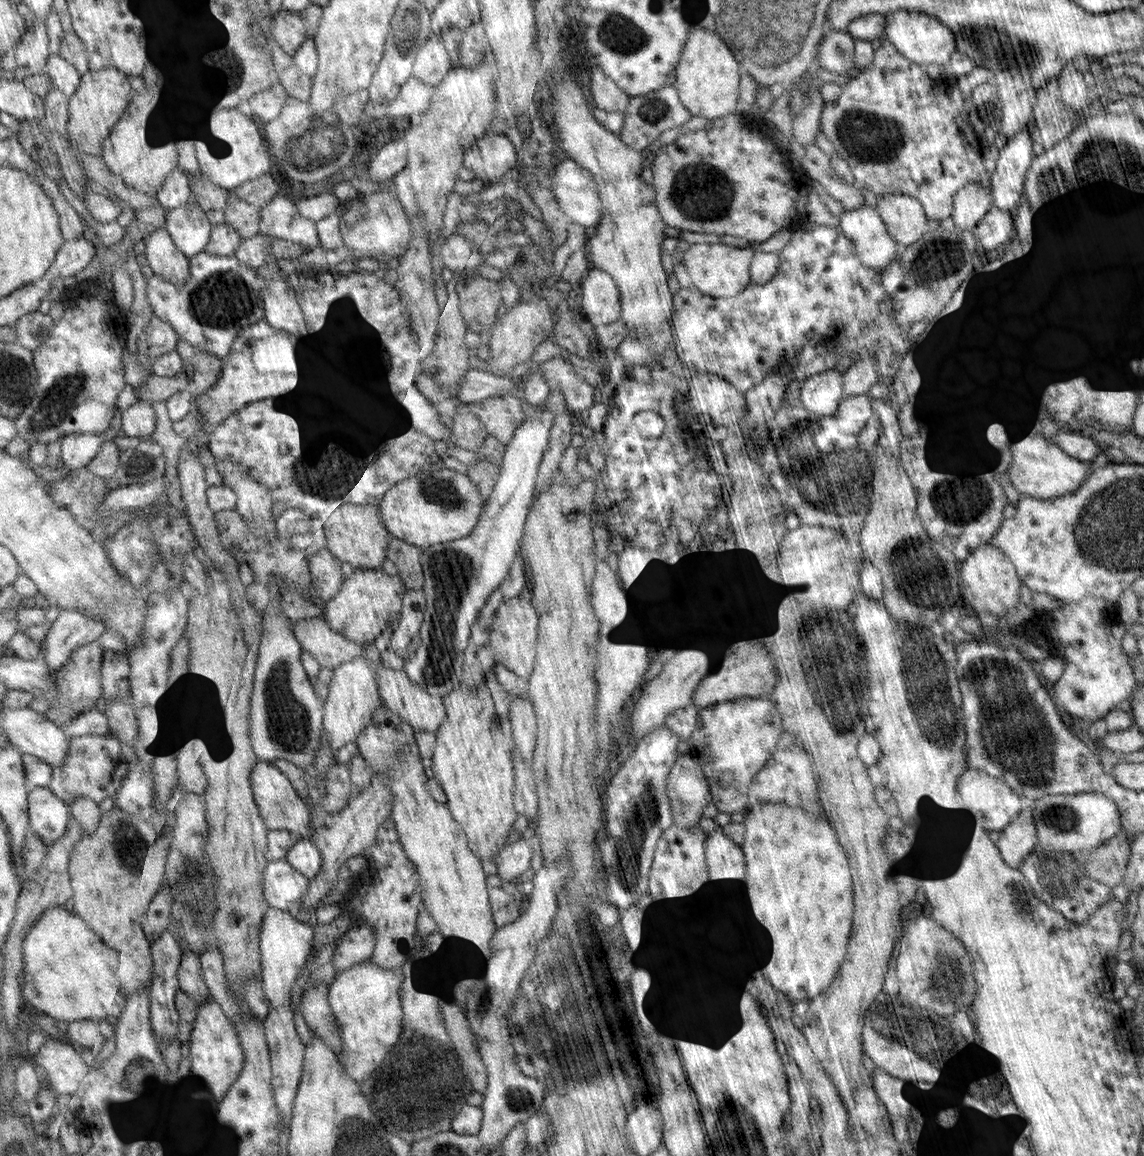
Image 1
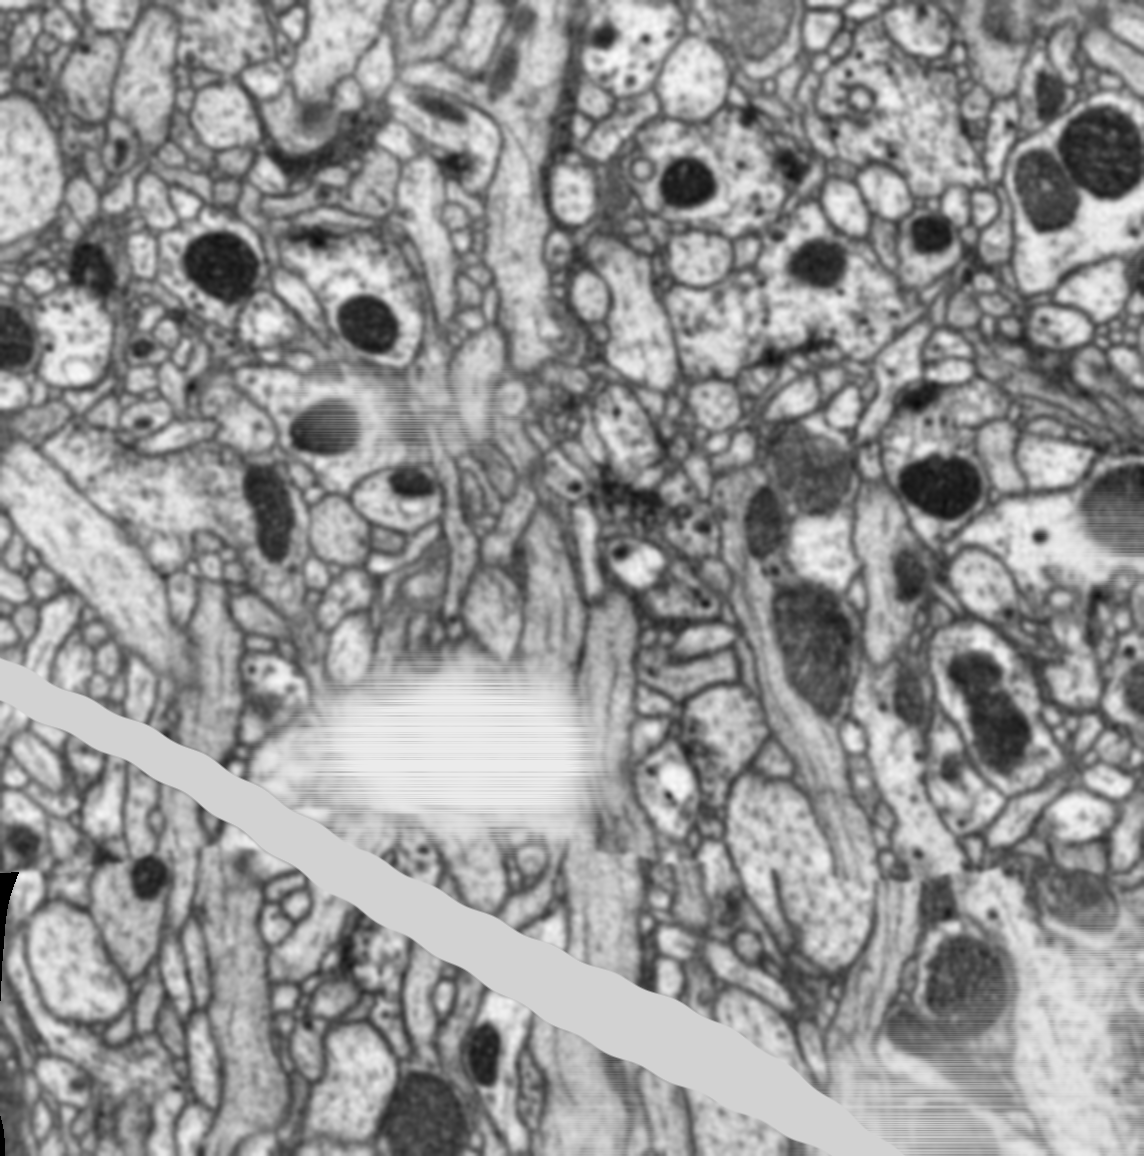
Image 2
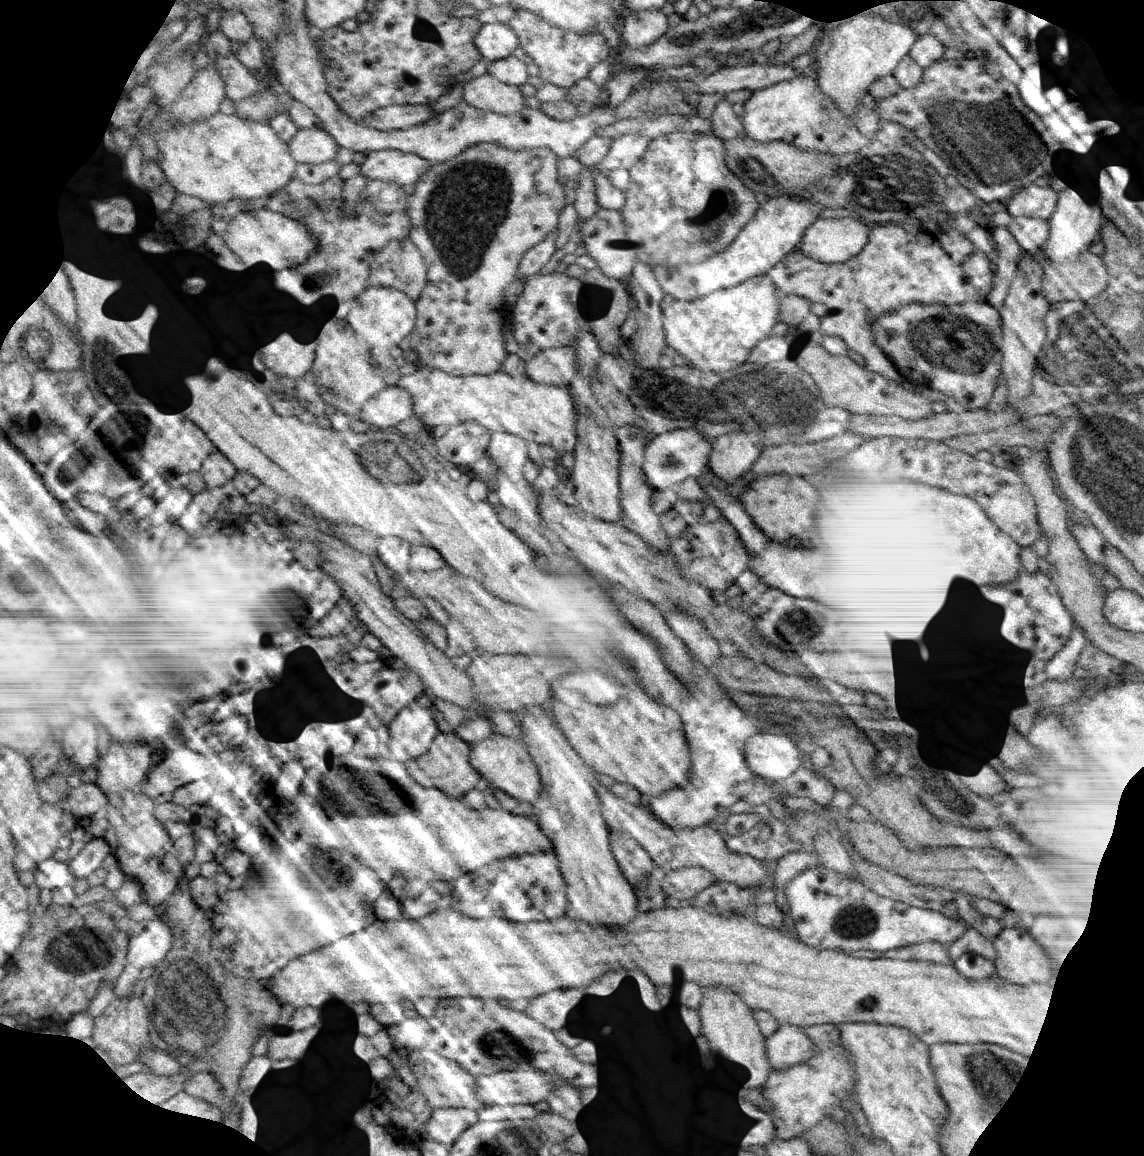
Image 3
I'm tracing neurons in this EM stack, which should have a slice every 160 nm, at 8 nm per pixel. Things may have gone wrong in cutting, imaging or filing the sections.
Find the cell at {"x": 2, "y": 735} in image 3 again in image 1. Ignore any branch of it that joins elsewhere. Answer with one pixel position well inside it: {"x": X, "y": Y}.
{"x": 163, "y": 258}

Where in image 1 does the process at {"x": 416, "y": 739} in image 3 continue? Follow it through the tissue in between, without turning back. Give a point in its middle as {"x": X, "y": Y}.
{"x": 429, "y": 508}

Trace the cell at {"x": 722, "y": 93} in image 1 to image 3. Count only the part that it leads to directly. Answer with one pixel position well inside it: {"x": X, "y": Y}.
{"x": 267, "y": 241}

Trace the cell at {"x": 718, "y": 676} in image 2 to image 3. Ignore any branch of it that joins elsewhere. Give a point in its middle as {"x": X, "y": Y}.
{"x": 710, "y": 554}

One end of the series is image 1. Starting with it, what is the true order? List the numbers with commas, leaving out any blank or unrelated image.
1, 2, 3

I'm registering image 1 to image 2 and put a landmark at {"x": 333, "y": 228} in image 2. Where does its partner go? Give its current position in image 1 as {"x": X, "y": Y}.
{"x": 338, "y": 260}

